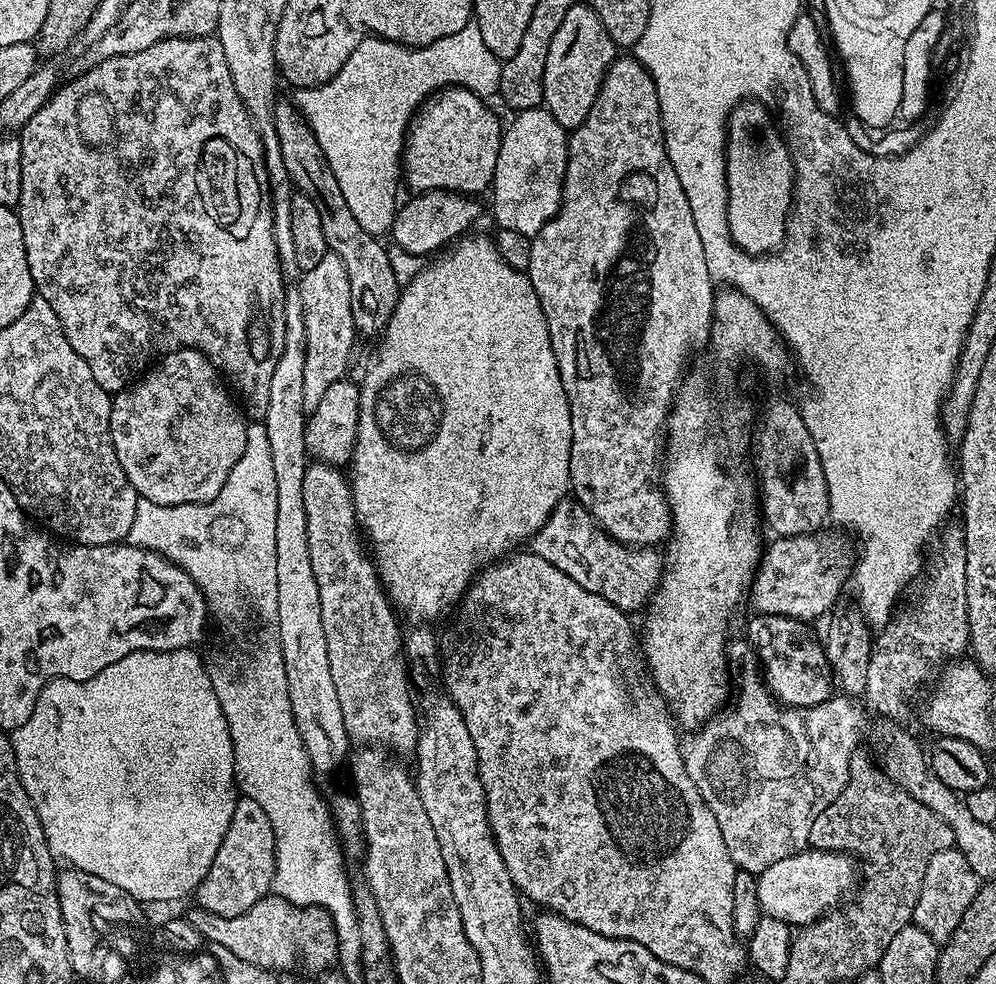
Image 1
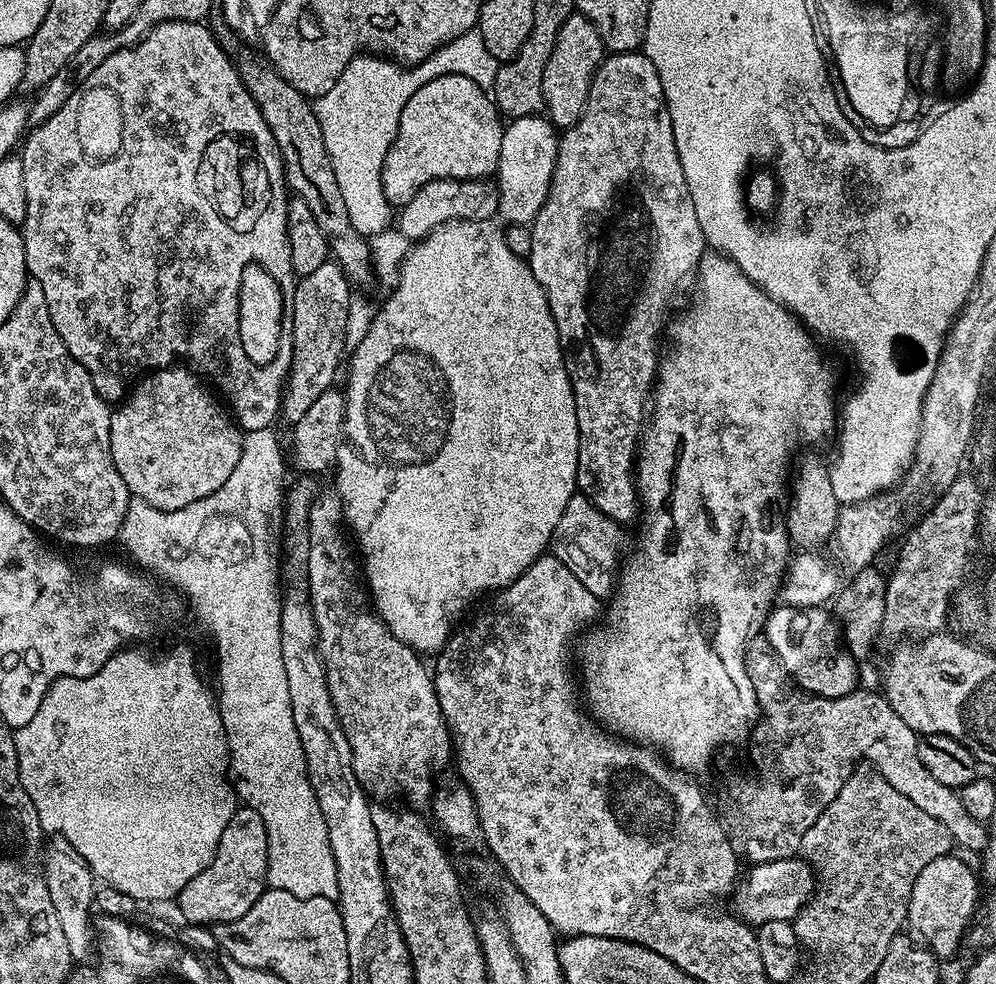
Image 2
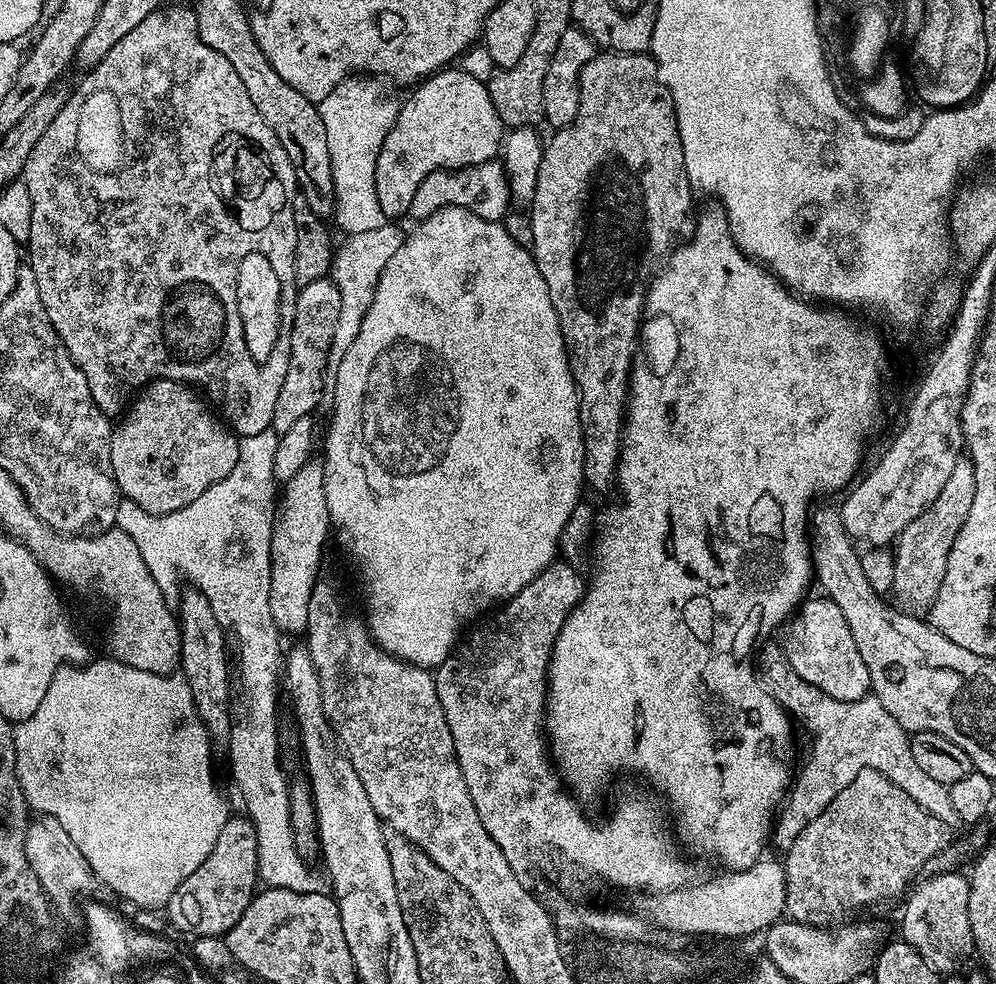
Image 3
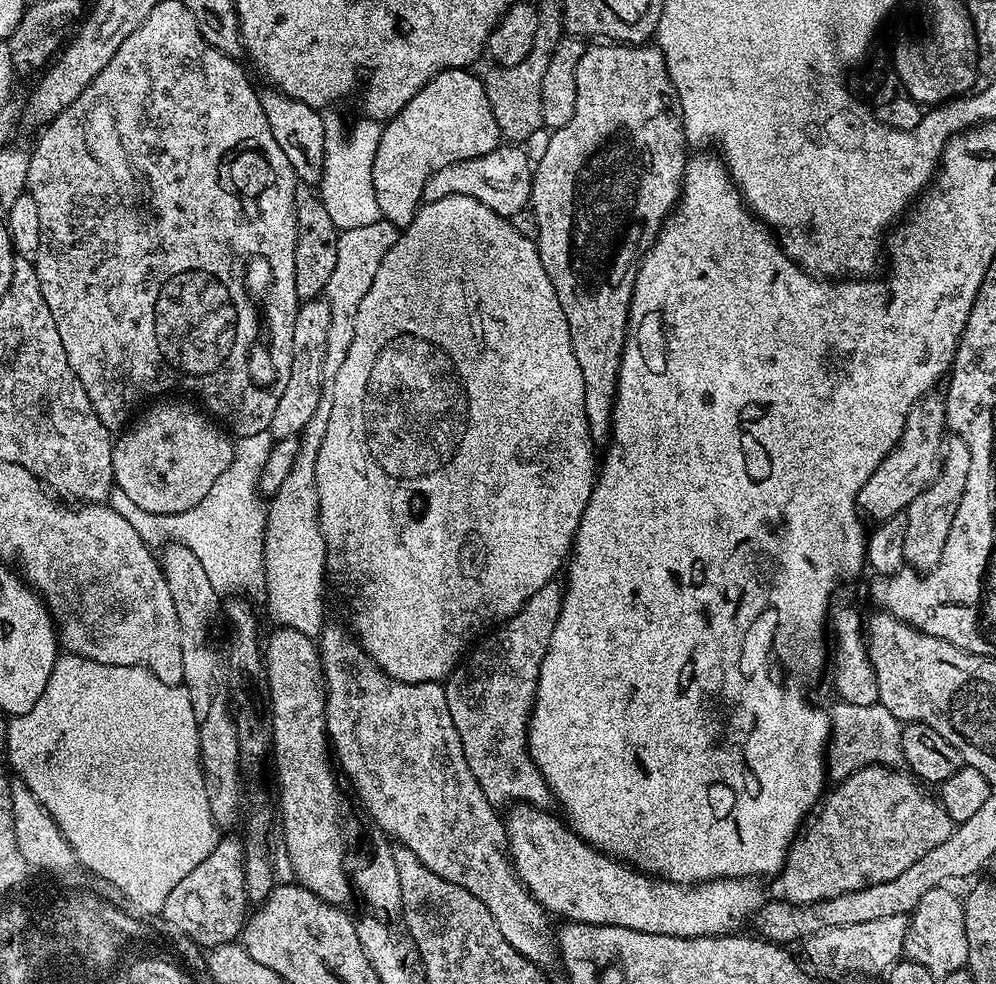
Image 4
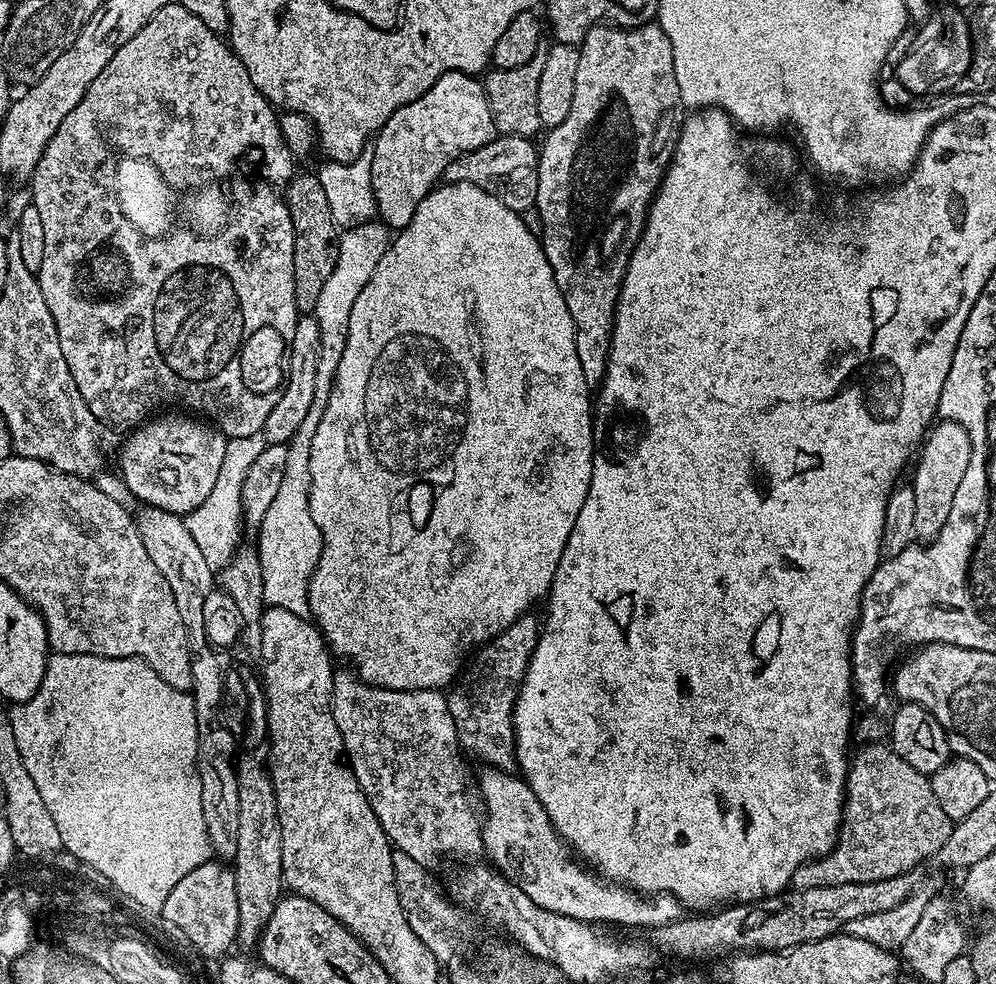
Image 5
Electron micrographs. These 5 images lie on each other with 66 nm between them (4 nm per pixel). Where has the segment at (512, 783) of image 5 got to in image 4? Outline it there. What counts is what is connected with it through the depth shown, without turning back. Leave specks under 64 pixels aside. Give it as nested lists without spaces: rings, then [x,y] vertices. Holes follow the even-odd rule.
[[[516,802],[511,805],[512,808],[508,812],[508,820],[503,821],[504,835],[506,837],[506,851],[512,861],[512,871],[515,872],[521,884],[528,889],[529,894],[544,907],[544,911],[553,917],[564,916],[565,921],[575,922],[578,924],[605,924],[606,926],[622,926],[630,930],[638,930],[646,934],[666,934],[667,936],[723,936],[732,934],[737,931],[739,924],[744,924],[753,919],[756,913],[764,907],[766,903],[766,895],[764,896],[764,888],[759,879],[749,878],[747,880],[707,880],[705,884],[697,884],[689,886],[687,884],[675,884],[673,880],[662,880],[653,878],[651,875],[645,874],[635,867],[629,866],[627,863],[621,862],[595,848],[591,844],[585,844],[581,836],[576,835],[567,823],[555,820],[548,813],[543,812],[543,807],[533,806],[528,802]]]

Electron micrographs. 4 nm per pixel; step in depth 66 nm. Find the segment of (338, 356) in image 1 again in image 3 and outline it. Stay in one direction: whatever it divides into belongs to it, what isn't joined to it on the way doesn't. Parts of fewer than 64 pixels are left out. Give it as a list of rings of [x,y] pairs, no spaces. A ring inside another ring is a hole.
[[[331,278],[315,280],[297,291],[294,326],[290,330],[290,361],[272,419],[271,428],[277,435],[290,430],[299,419],[312,416],[320,408],[330,344],[334,342],[334,330],[341,310],[342,294]]]

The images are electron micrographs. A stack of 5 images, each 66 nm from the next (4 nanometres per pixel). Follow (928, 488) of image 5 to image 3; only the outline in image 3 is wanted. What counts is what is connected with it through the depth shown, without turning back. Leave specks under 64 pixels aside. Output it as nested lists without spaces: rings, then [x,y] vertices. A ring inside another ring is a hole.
[[[961,458],[954,466],[946,486],[942,486],[942,494],[906,526],[894,541],[896,569],[894,570],[894,586],[892,592],[901,600],[899,603],[908,610],[927,610],[936,601],[938,590],[942,586],[946,574],[946,566],[950,552],[954,546],[958,532],[970,514],[970,506],[974,503],[974,465],[971,459]]]

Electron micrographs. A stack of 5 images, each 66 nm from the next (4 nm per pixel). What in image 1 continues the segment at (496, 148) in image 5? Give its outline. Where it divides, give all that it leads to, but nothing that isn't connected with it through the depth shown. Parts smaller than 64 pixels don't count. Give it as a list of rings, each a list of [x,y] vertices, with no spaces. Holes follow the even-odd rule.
[[[434,190],[433,192],[421,192],[399,205],[396,213],[396,221],[390,229],[391,243],[395,247],[406,250],[412,256],[421,258],[429,254],[436,254],[445,246],[451,245],[457,238],[465,235],[468,228],[480,216],[479,199],[463,192],[447,192],[446,190]]]

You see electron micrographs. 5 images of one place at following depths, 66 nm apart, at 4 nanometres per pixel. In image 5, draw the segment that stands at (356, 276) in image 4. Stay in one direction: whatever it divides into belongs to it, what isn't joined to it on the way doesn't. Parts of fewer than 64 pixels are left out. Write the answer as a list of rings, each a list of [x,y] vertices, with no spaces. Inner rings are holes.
[[[369,222],[343,229],[338,239],[338,262],[334,262],[330,279],[326,281],[326,286],[322,286],[322,295],[318,298],[314,313],[320,343],[314,400],[302,426],[294,431],[292,440],[287,443],[286,478],[282,478],[282,486],[267,508],[266,518],[262,518],[262,526],[255,533],[254,541],[256,553],[262,562],[265,605],[290,610],[290,614],[299,616],[309,615],[310,578],[318,566],[324,545],[318,522],[314,522],[314,514],[310,514],[310,446],[314,446],[314,430],[318,430],[318,422],[322,422],[322,410],[326,410],[334,374],[338,370],[338,362],[342,362],[342,350],[346,350],[346,334],[350,326],[350,310],[354,310],[354,298],[362,294],[362,286],[370,282],[374,266],[382,262],[382,254],[386,254],[390,243],[390,229],[383,222]]]

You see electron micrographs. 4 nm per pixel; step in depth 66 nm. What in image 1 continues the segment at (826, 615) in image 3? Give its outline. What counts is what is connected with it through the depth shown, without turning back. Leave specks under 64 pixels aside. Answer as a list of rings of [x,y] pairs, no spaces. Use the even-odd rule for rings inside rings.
[[[756,614],[753,617],[746,636],[762,665],[764,682],[773,697],[790,708],[809,708],[829,699],[834,688],[832,670],[823,643],[812,641],[812,632],[808,629],[811,627],[803,620],[791,620],[778,614]]]

